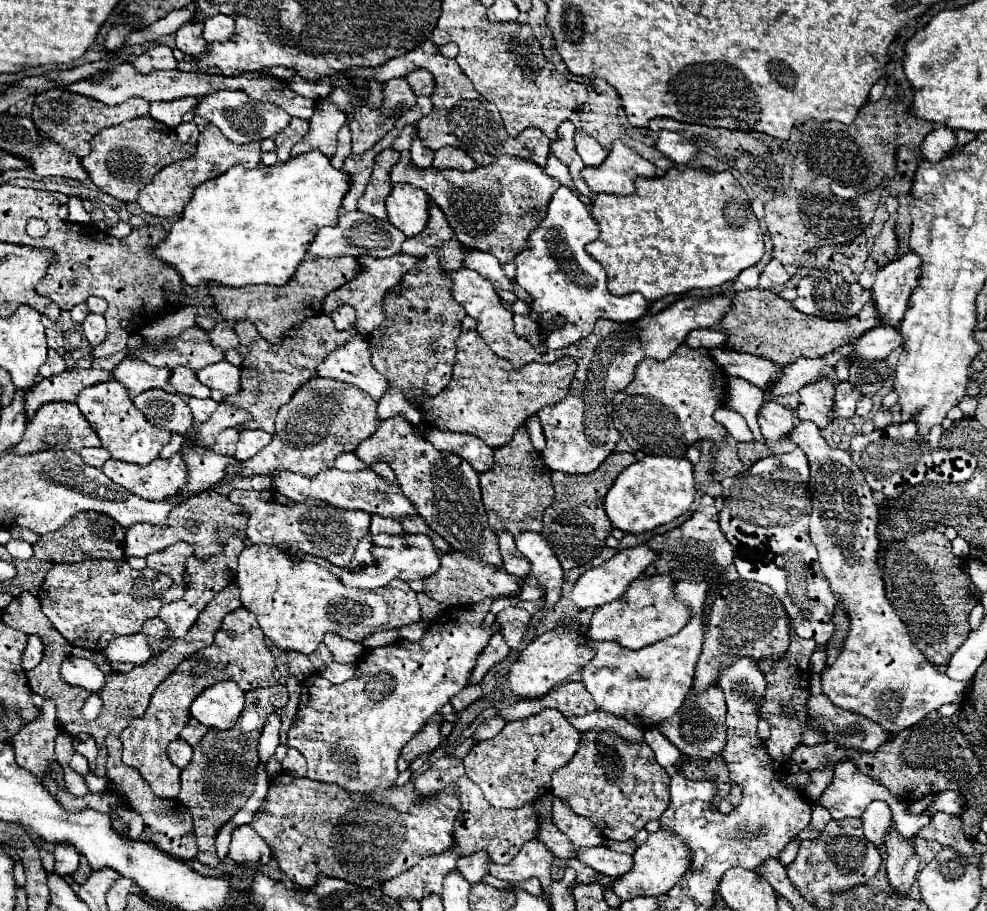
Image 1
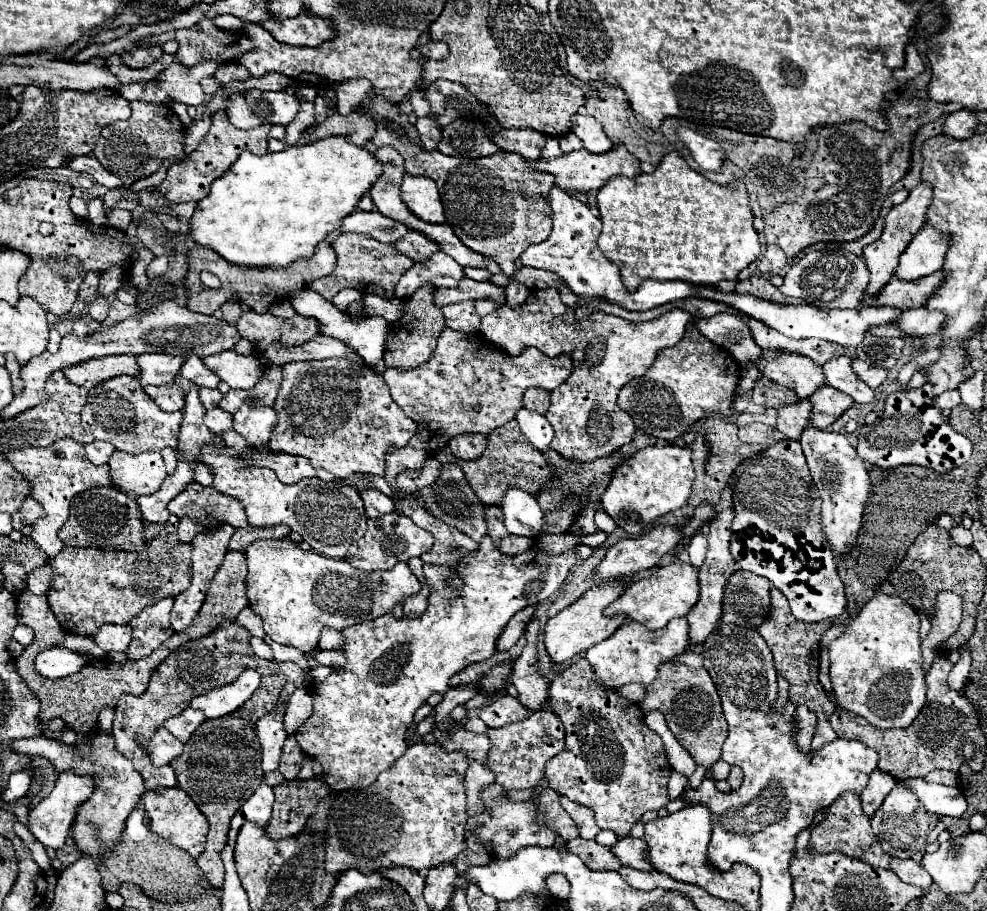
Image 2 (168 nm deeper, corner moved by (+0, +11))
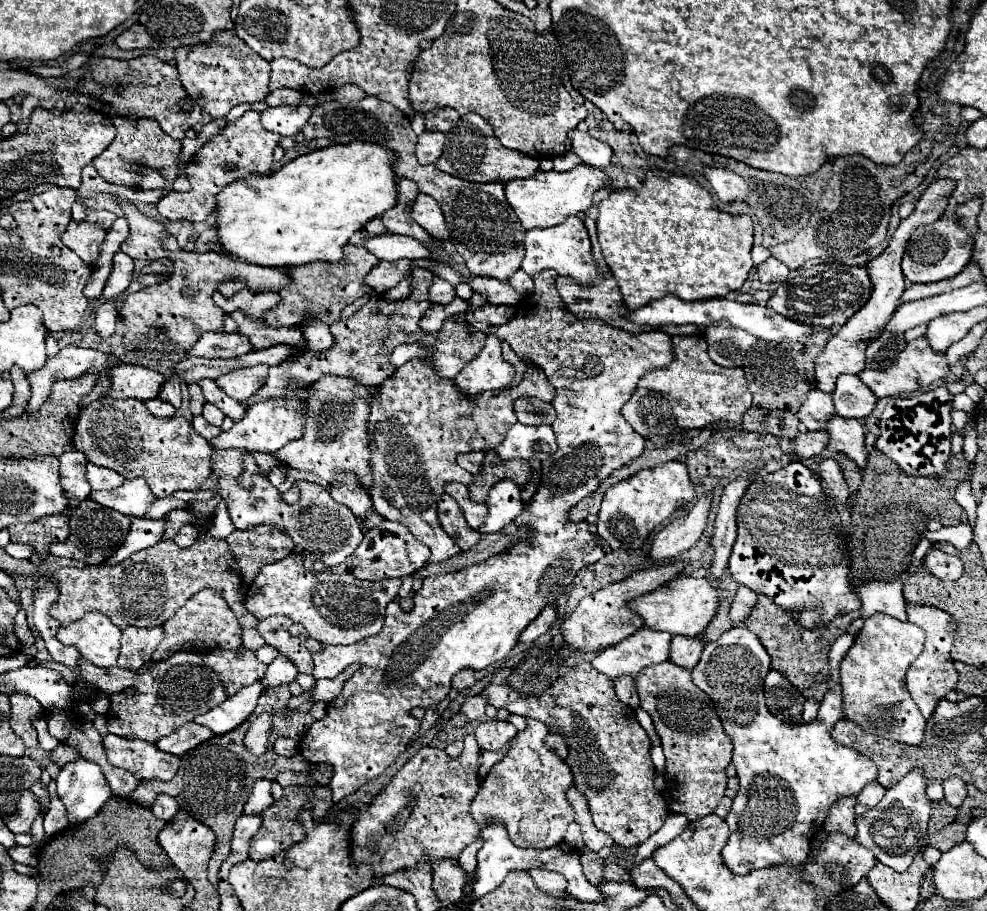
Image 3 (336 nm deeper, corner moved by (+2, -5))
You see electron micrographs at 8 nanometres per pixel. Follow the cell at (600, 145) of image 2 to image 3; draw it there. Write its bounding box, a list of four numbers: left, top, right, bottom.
[569,130,613,168]

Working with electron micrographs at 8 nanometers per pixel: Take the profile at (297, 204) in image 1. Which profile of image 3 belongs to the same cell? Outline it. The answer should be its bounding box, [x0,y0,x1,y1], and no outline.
[217,142,397,268]

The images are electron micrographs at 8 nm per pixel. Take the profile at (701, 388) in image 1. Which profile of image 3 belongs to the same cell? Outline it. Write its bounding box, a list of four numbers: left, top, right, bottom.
[621,334,751,448]

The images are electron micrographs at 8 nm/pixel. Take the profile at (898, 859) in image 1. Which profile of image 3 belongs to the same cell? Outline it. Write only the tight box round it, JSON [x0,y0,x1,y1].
[855,768,931,872]

